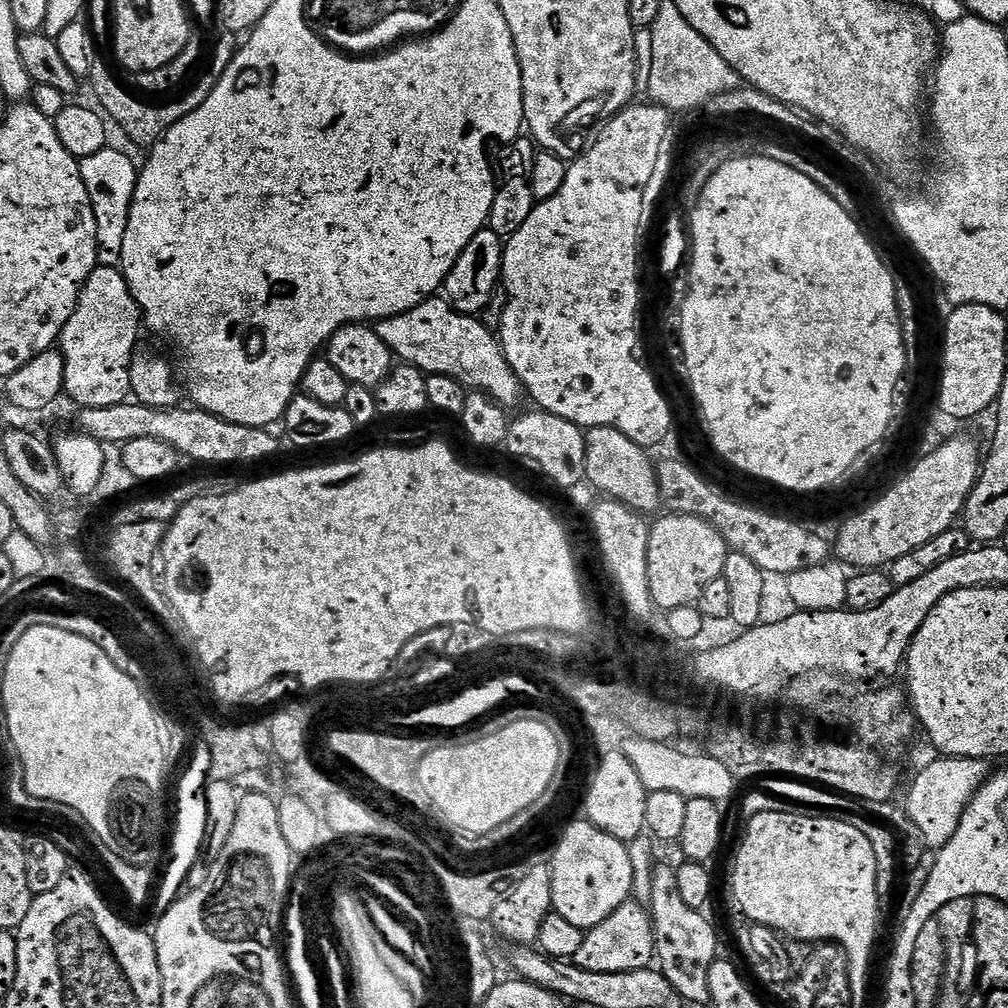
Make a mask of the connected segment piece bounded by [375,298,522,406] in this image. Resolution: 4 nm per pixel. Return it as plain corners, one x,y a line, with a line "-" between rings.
447,299
422,302
414,306
414,310
406,310
406,314
379,321
375,330
393,357
420,368
425,374
449,376
465,388
485,392
505,406
518,403
522,397
520,380
510,362
506,362
497,333
487,328
483,319
457,312

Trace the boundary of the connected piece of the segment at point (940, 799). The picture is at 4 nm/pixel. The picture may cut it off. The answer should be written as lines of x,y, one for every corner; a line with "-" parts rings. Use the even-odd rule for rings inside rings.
941,756
930,766
915,773
916,778
908,788
908,816
912,819
913,826
920,831
925,849
942,849
946,846
946,842
950,842
950,838
954,838
954,834
960,828
966,806
972,801
973,794
978,791
987,777
986,768
987,765
983,760

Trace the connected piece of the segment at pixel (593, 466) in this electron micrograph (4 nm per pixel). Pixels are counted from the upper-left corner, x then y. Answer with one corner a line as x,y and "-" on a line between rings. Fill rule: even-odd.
589,428
586,432
586,480
593,484
598,491
604,492
605,497
620,501
627,508
632,508
635,512
649,514
656,507
661,507
660,483
656,477
657,465
652,464
652,460
647,451
639,448
633,440
626,438
626,434
619,432
617,428

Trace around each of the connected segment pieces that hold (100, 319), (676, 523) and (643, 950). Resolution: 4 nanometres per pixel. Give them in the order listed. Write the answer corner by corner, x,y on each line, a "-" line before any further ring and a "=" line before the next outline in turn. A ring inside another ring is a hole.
119,267
95,268
90,278
86,278
86,286
82,286
74,314
70,314
70,322
66,322
58,341
58,351
63,354
66,366
64,392
76,406
80,408
118,406
129,399
132,390
130,366
138,348
136,339
140,336
140,328
142,332
142,313
140,307
136,305
124,273
=
667,514
651,525
648,534
648,581
657,609
695,605
710,582
721,579
729,554
728,543
713,524
697,516
=
630,898
625,904
618,906
618,910
614,910
614,914
606,918
606,922
584,932
584,941
582,946
578,946
574,962
582,970
590,970
594,974
618,974
649,967
655,955
654,930
649,909

